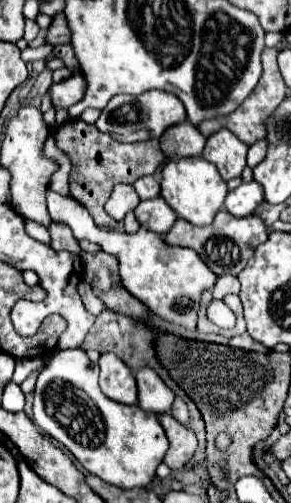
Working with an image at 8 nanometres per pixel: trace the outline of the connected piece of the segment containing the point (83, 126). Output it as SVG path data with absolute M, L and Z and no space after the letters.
M68 120L64 122L56 134L56 146L62 146L62 150L72 158L72 174L70 174L70 196L78 200L86 210L90 212L96 225L112 230L118 226L114 218L104 212L104 204L110 198L112 188L120 184L134 184L140 176L154 174L154 170L164 160L164 154L160 158L160 146L158 140L146 140L136 144L122 144L116 142L112 136L102 134L96 126L86 124L84 120Z

